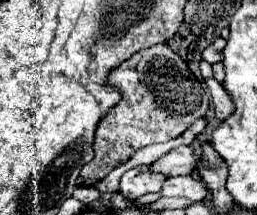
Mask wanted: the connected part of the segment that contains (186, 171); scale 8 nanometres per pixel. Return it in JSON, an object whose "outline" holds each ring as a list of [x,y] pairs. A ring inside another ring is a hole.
{"outline":[[[179,146],[151,164],[151,170],[169,174],[169,176],[191,176],[199,168],[199,158],[195,156],[193,146]]]}

